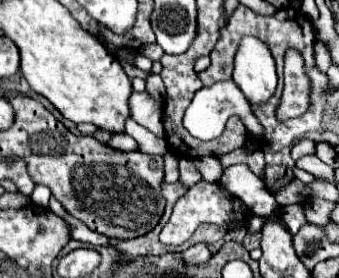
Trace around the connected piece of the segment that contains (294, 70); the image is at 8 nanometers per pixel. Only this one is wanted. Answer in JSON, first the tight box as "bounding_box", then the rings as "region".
{"bounding_box":[276,50,310,122],"region":[[[286,50],[284,54],[284,92],[276,106],[276,118],[280,122],[302,116],[310,108],[310,78],[304,68],[304,58],[298,50]]]}

